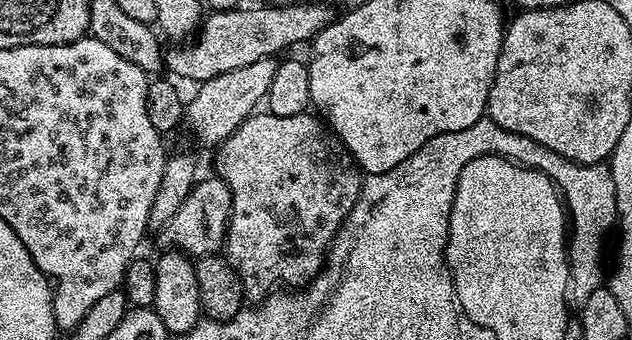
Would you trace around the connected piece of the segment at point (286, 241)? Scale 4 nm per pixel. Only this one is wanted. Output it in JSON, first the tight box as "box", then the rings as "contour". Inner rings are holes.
{"box":[215,111,362,299],"contour":[[[257,111],[247,117],[215,153],[215,176],[223,179],[232,196],[222,253],[240,277],[245,298],[263,299],[277,287],[307,285],[324,268],[328,248],[360,194],[362,170],[352,154],[319,116],[308,111],[298,115]]]}

